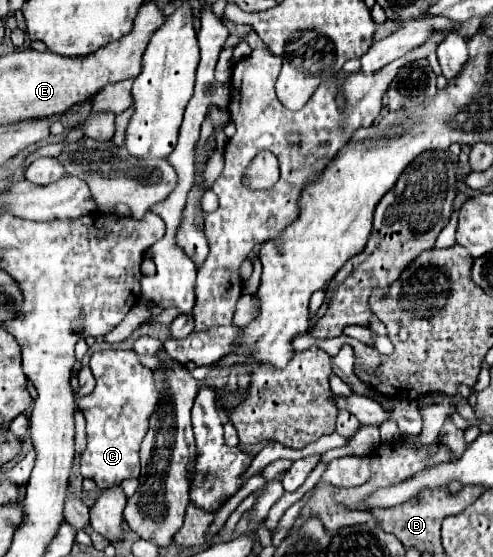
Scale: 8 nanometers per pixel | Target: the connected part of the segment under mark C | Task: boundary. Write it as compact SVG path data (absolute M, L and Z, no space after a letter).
M103 350L91 356L91 372L97 380L95 390L77 400L77 408L83 412L87 420L87 448L81 454L81 474L83 478L91 478L101 490L121 484L125 478L137 478L140 474L139 450L141 440L149 426L149 416L157 408L157 388L153 382L153 372L139 362L139 356L133 350Z

